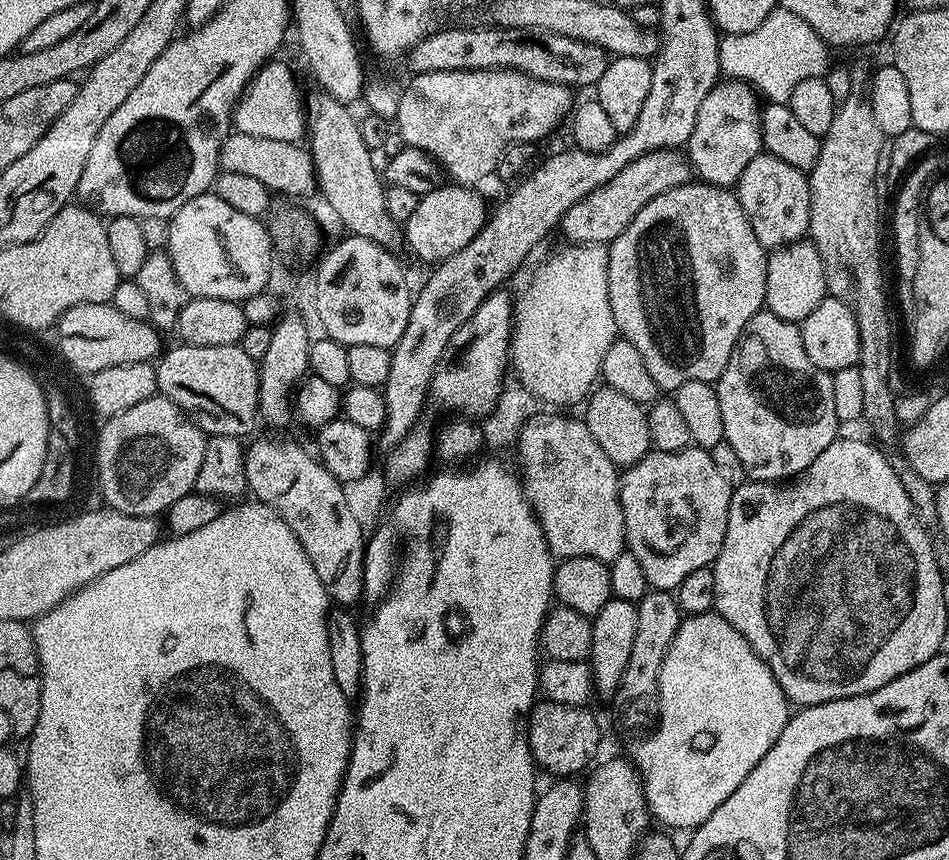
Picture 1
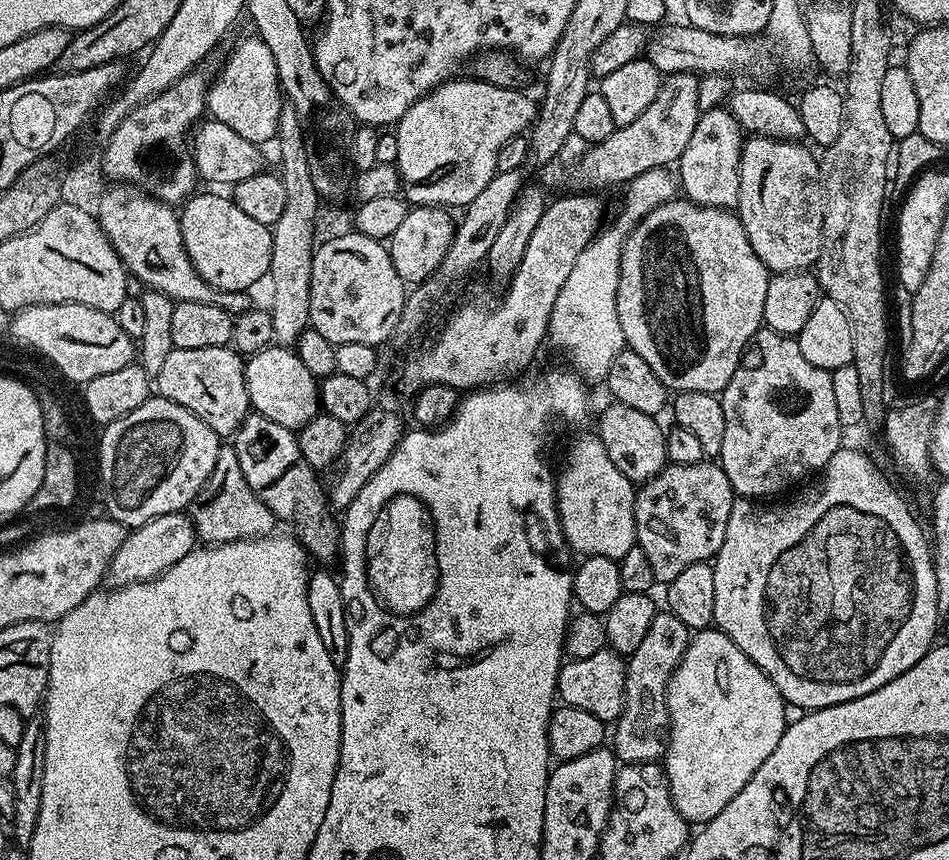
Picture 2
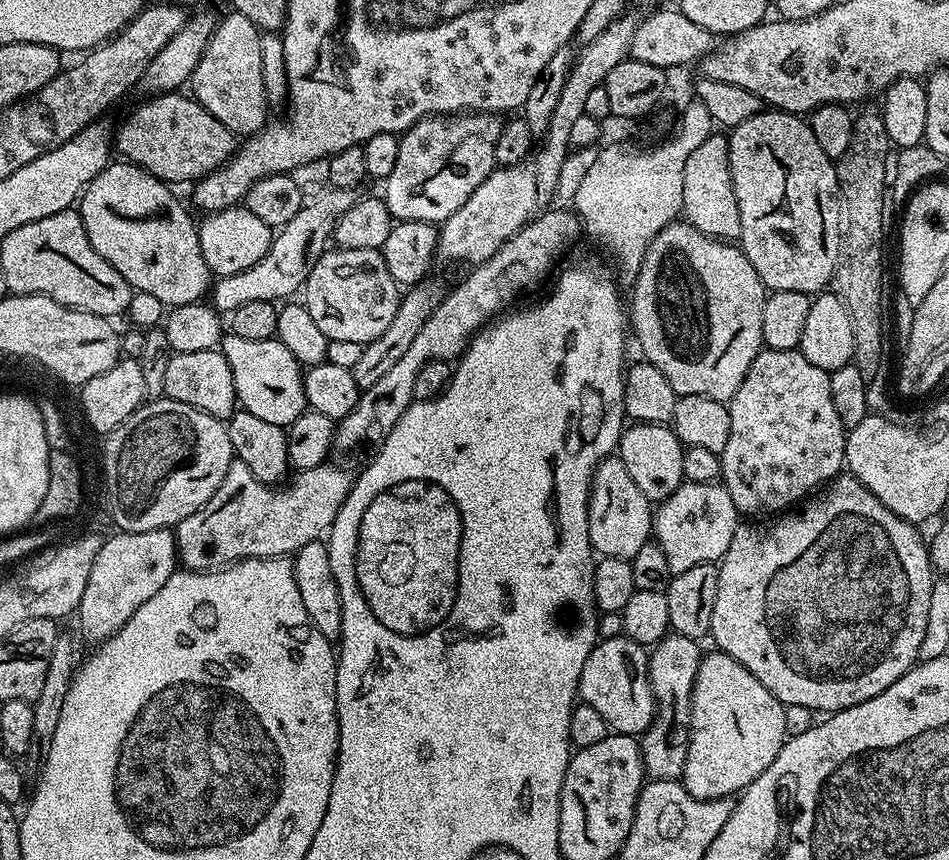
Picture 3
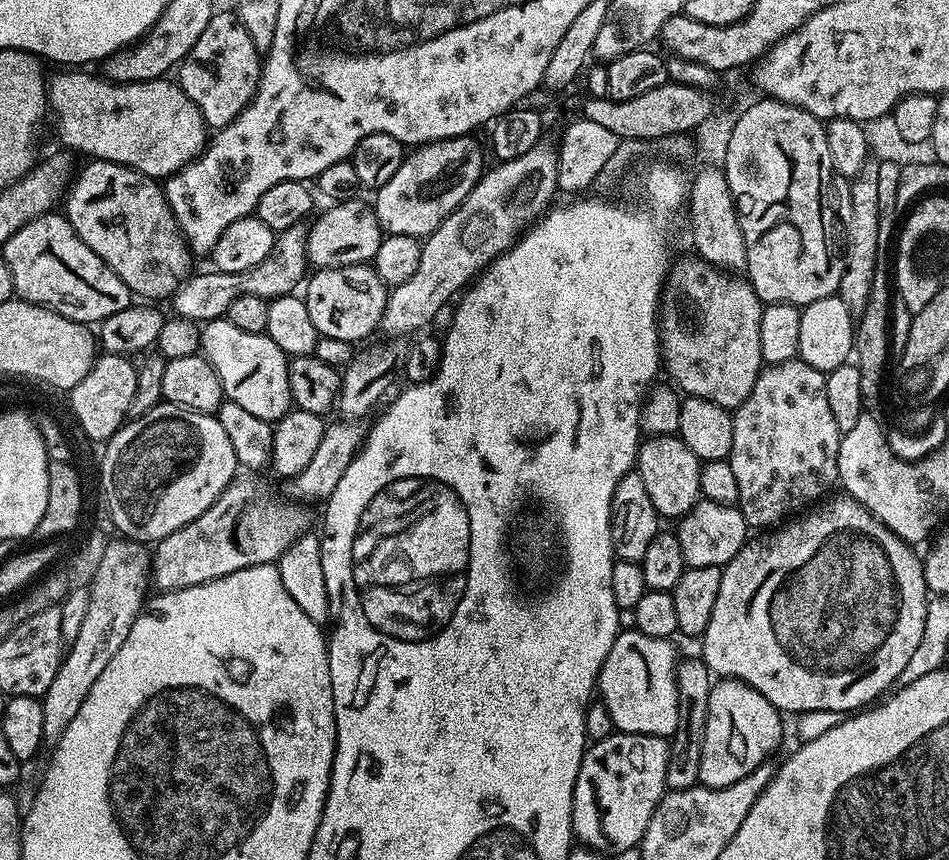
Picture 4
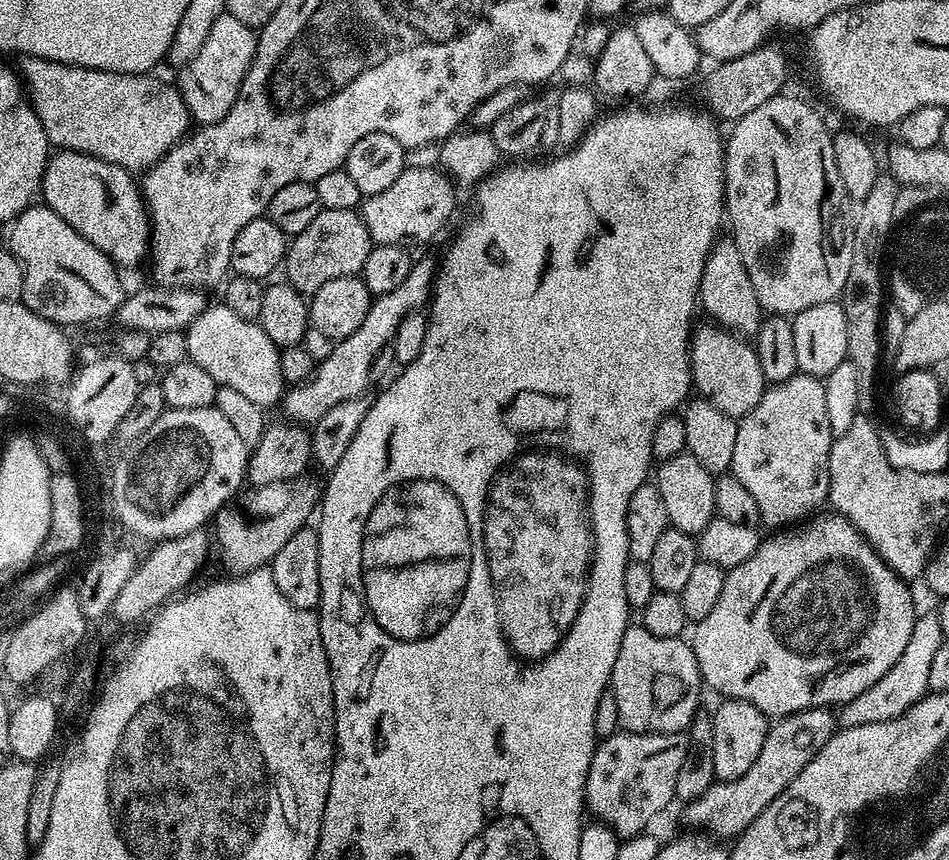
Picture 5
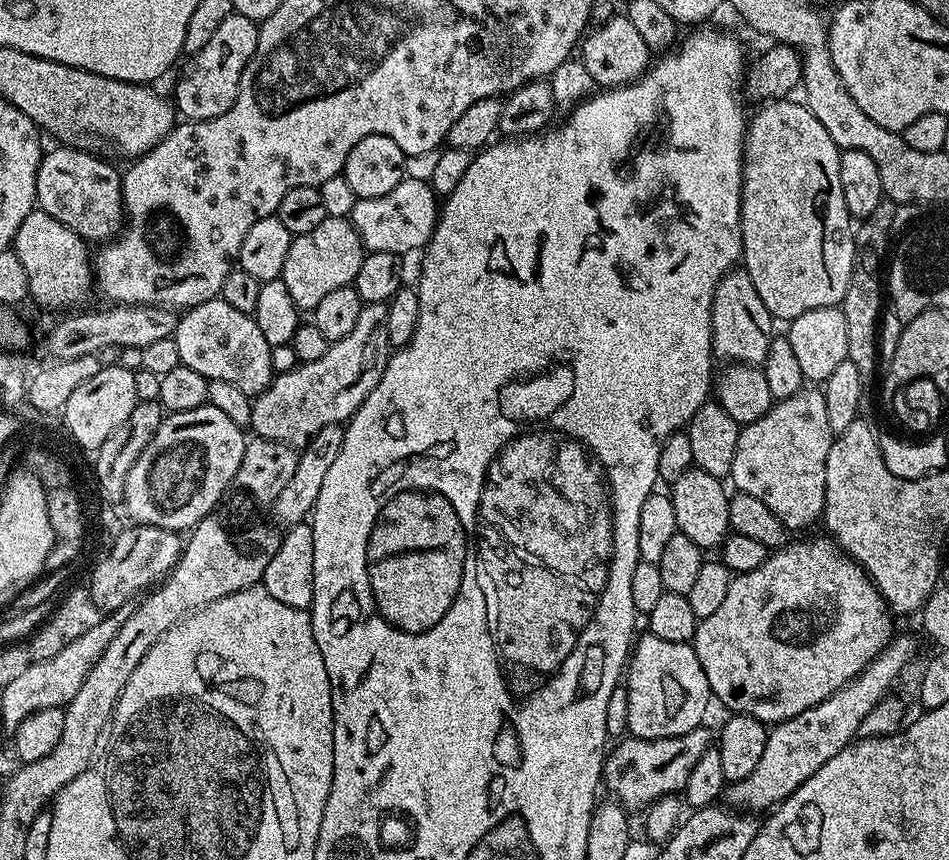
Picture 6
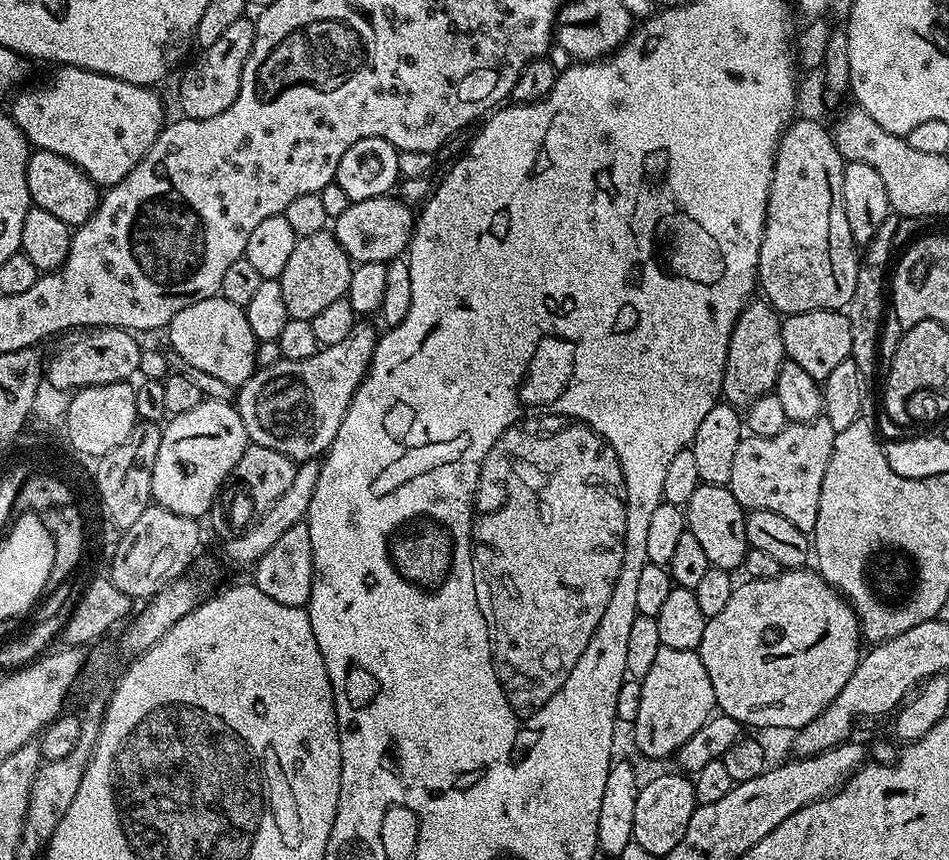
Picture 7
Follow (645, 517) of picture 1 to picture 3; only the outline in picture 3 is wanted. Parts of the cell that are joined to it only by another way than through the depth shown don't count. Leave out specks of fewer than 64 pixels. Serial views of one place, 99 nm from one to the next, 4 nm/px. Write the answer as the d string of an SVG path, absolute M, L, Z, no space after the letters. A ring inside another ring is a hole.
M685 480L670 494L670 498L659 501L652 518L652 531L655 543L662 546L666 554L666 566L670 566L672 576L682 574L682 570L690 570L690 566L699 564L716 564L724 559L726 550L730 550L730 542L738 527L738 513L730 494L723 483L690 482Z

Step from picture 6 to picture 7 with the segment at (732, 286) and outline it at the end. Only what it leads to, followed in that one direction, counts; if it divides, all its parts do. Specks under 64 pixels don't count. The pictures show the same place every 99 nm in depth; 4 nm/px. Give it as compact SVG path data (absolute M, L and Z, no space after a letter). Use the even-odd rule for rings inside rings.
M756 298L744 305L730 334L726 354L726 370L722 378L722 396L737 410L747 410L759 396L769 395L775 389L778 370L786 359L780 333L781 317L775 308Z

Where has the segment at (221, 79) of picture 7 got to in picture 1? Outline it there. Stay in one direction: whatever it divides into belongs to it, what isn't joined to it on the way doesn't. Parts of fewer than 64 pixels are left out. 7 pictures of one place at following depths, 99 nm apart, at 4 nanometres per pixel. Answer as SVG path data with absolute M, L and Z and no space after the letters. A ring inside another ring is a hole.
M273 58L256 72L244 95L236 103L234 113L235 131L254 134L258 138L274 138L278 142L291 144L303 141L306 136L306 110L292 72L280 61Z

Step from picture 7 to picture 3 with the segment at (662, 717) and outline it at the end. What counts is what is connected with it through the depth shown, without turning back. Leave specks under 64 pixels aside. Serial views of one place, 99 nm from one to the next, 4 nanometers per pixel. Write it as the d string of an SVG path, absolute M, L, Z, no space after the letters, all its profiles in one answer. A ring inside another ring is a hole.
M617 634L609 640L601 639L592 647L586 666L578 682L579 699L586 706L594 706L613 733L639 737L652 724L656 714L656 700L648 681L649 649L629 636Z

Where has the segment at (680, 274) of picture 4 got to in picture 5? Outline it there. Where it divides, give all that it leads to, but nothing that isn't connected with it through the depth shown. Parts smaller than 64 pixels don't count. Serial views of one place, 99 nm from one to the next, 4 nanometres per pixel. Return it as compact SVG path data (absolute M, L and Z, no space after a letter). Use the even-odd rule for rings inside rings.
M704 322L692 333L690 341L692 354L692 382L695 391L705 400L709 400L722 414L737 418L744 416L762 398L766 381L762 366L758 366L758 354L755 347L745 337L720 327L715 322Z

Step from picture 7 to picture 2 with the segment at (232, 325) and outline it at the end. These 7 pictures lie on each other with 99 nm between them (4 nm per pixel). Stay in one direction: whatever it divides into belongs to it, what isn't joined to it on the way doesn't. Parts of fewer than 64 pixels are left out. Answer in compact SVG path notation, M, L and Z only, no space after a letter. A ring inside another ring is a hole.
M273 346L247 357L244 365L248 402L253 413L264 415L272 422L288 429L299 430L315 416L321 415L320 384L295 351L284 346Z

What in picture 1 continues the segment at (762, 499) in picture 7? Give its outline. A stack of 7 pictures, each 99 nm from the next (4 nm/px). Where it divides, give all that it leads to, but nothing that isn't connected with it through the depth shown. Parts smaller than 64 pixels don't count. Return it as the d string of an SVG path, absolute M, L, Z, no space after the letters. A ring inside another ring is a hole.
M761 310L750 318L730 354L730 362L726 362L726 370L722 370L714 387L718 394L718 407L722 410L724 444L732 447L748 480L787 482L805 472L810 462L814 462L814 458L818 458L818 454L838 438L832 373L823 372L810 362L810 358L806 358L800 324L778 318L778 314Z

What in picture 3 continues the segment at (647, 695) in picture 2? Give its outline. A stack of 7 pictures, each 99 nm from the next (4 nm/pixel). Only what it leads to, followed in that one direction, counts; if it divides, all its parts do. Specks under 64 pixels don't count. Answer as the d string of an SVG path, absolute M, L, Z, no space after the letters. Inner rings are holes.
M669 634L648 653L648 681L656 700L652 724L639 737L644 774L648 780L680 780L686 766L688 734L692 726L692 691L702 659L697 641Z

